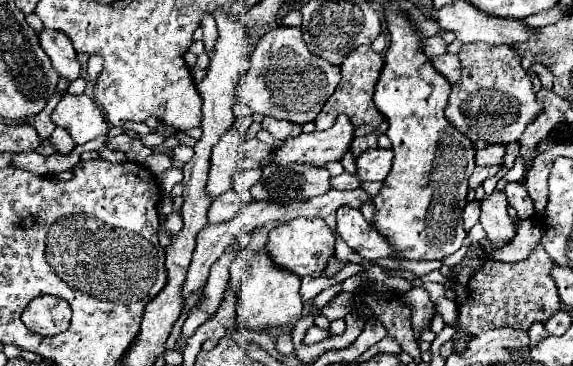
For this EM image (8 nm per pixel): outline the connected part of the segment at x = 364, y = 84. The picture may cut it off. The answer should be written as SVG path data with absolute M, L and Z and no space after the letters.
M364 45L364 47L358 47L356 51L352 51L352 55L348 55L344 59L344 63L340 65L340 71L342 71L342 79L336 87L336 91L332 93L332 97L326 101L326 105L322 107L322 111L318 113L314 125L316 129L328 129L334 119L344 113L350 117L352 125L354 127L362 127L362 125L370 125L370 127L378 127L382 121L384 121L384 115L376 109L374 101L372 101L372 95L374 95L374 85L378 81L378 75L380 75L380 69L384 65L384 59L370 49L370 45Z

